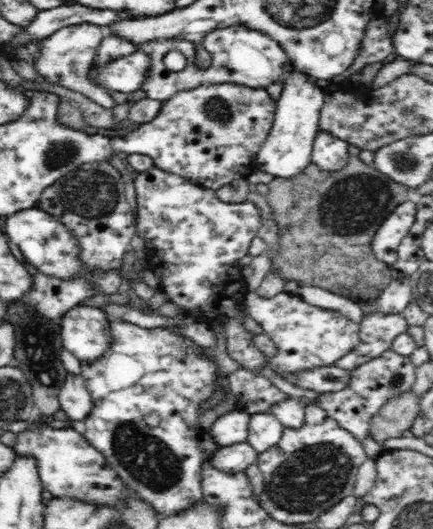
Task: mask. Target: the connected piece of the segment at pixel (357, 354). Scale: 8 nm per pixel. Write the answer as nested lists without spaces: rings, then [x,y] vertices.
[[[373,312],[362,318],[359,324],[359,343],[348,354],[341,357],[335,366],[351,370],[368,360],[378,357],[392,348],[393,339],[409,328],[405,317],[400,314],[381,314]]]

